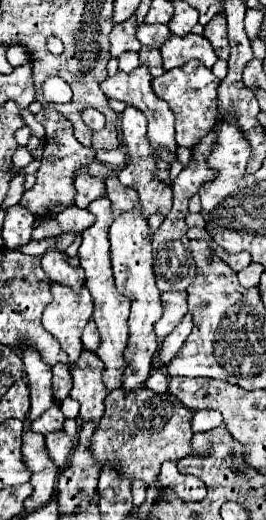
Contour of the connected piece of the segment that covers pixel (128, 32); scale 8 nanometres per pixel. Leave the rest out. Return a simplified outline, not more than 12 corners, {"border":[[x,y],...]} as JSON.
{"border":[[136,18],[112,28],[110,54],[118,58],[128,50],[138,52]]}

